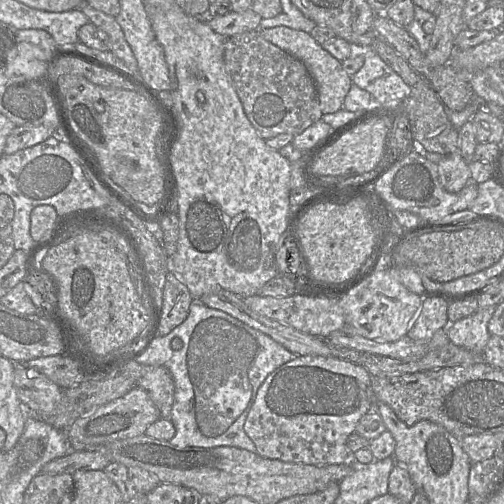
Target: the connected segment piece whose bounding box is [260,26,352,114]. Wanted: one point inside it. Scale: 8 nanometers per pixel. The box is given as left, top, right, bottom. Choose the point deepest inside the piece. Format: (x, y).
(332, 82)

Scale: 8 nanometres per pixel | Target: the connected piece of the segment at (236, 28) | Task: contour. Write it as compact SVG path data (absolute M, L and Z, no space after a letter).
M230 11L224 16L206 17L204 19L213 31L224 37L230 37L258 29L262 17L253 11Z

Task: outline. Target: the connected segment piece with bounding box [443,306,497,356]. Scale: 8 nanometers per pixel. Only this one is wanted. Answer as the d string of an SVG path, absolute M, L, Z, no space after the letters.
M491 306L487 309L478 309L471 316L456 322L449 322L448 319L443 328L447 330L450 342L482 356L491 336L487 326L496 308L497 306Z

